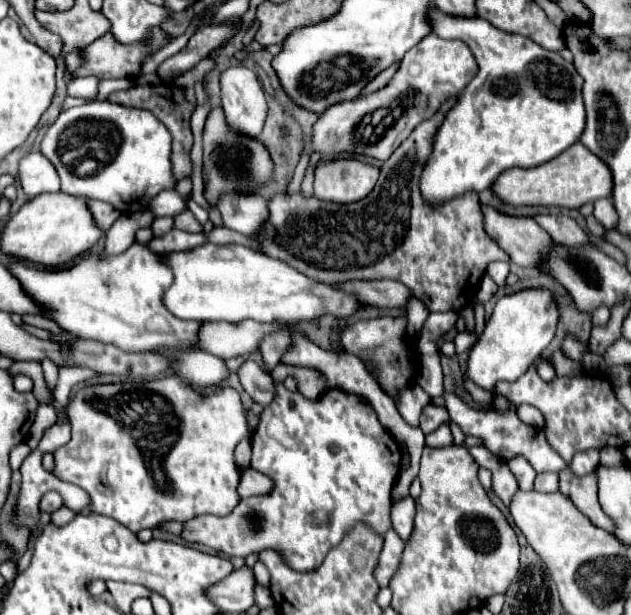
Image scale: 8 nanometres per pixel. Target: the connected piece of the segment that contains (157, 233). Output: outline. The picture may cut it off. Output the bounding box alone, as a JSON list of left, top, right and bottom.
[152,217,174,237]

